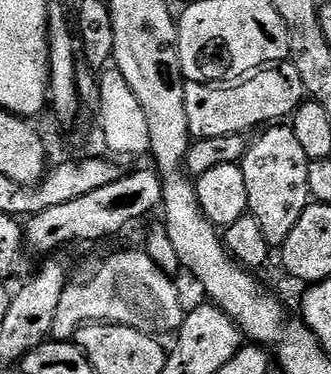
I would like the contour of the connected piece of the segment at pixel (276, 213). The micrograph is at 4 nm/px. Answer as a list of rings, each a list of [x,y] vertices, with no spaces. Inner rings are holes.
[[[274,124],[263,129],[258,136],[255,142],[253,139],[247,145],[240,163],[244,172],[244,188],[248,192],[246,209],[256,224],[260,224],[264,240],[268,240],[271,248],[280,248],[284,240],[288,240],[292,228],[296,228],[296,220],[300,220],[300,216],[304,216],[312,204],[308,192],[310,158],[304,156],[304,148],[296,141],[293,125]]]

